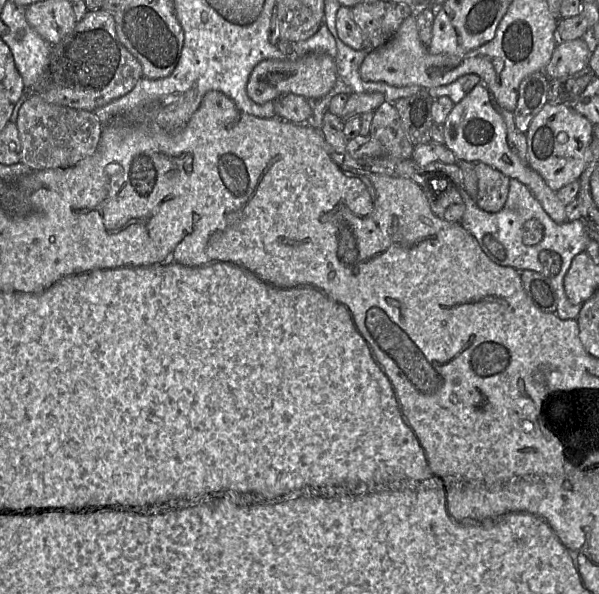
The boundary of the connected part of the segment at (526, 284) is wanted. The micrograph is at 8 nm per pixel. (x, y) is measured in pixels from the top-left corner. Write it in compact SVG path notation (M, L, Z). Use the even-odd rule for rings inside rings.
M532 270L519 271L519 273L523 288L534 305L544 312L555 313L557 295L551 286L550 278Z

